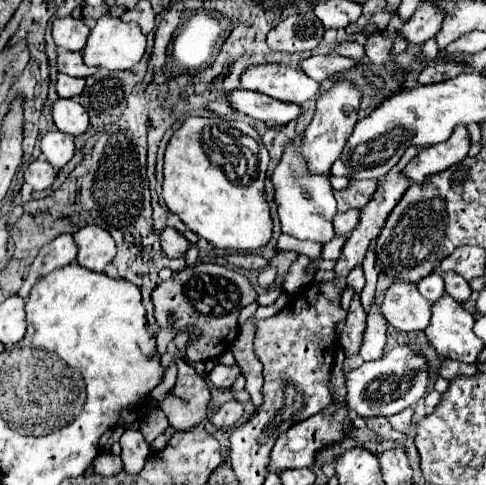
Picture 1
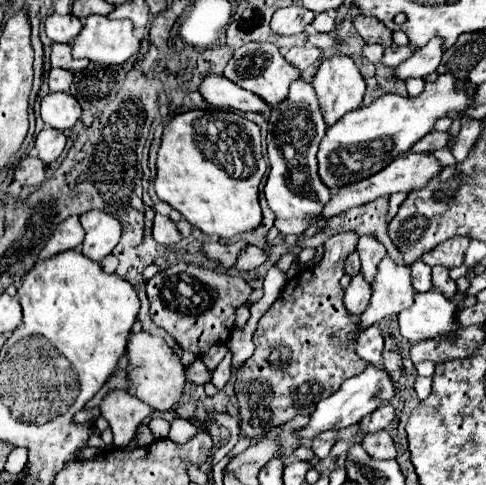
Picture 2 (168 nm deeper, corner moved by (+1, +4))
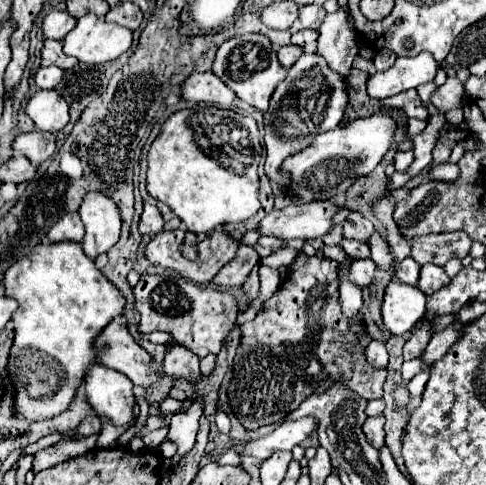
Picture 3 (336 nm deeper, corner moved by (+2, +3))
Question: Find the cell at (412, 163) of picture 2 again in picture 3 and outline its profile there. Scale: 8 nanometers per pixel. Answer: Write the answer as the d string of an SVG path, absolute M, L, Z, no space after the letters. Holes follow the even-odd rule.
M331 201L295 203L285 209L273 209L259 223L263 235L275 235L283 241L289 239L315 239L329 231L333 217L341 211L341 205Z

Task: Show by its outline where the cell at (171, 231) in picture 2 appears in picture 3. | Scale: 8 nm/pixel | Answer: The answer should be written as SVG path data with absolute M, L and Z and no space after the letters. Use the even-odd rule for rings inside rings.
M145 205L145 211L141 215L141 223L139 223L139 231L141 235L147 235L147 237L155 237L155 233L161 233L163 231L163 215L159 213L159 209L155 205Z

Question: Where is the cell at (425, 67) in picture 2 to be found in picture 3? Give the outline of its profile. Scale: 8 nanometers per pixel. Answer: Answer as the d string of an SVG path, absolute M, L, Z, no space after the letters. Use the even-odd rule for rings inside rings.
M419 53L415 57L399 57L395 65L383 73L375 73L367 81L367 93L377 99L393 97L401 91L419 87L423 83L433 81L435 73L435 59L431 53Z

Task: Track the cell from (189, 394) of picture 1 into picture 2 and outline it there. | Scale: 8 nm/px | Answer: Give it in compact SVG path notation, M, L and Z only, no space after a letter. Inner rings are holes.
M130 332L126 356L128 356L128 368L126 368L128 388L132 388L134 394L154 410L158 412L172 410L182 398L186 380L184 380L184 364L174 356L174 352L166 346L166 342L146 332L138 332L138 334Z

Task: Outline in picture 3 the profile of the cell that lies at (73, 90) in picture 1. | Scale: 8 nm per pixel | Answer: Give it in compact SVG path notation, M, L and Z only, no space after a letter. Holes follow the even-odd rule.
M41 67L35 73L35 83L39 89L55 89L63 77L63 71L59 67Z

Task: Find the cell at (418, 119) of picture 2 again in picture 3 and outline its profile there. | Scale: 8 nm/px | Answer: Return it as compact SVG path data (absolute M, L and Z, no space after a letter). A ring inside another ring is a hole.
M379 109L365 119L351 119L349 123L339 123L335 129L317 135L307 149L283 163L283 169L291 173L291 193L301 201L331 199L345 193L353 185L353 177L369 175L381 163L395 139L397 127L391 113Z

